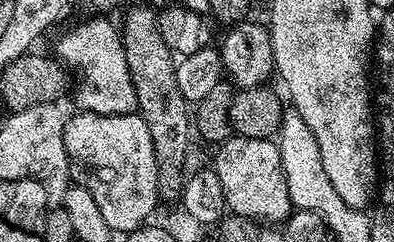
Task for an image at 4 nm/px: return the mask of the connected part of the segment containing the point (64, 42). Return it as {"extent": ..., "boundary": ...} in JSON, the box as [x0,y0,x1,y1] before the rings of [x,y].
{"extent":[55,16,138,116],"boundary":[[[88,16],[85,22],[72,26],[56,42],[55,57],[65,67],[80,66],[80,79],[75,79],[77,111],[85,114],[118,116],[137,113],[138,98],[127,68],[121,31],[117,23],[107,22],[104,16]]]}

